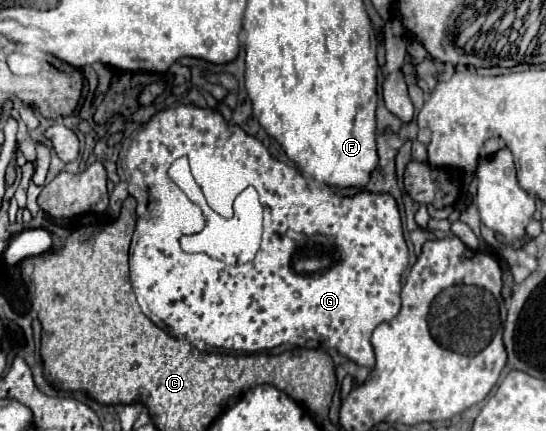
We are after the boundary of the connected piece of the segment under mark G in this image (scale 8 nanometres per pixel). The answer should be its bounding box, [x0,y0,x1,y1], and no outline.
[125,106,409,368]

